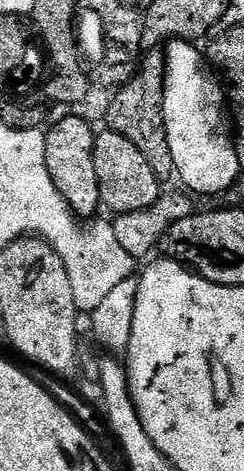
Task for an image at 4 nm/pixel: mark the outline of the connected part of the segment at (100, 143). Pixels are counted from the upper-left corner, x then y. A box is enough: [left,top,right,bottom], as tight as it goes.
[95,130,163,214]

